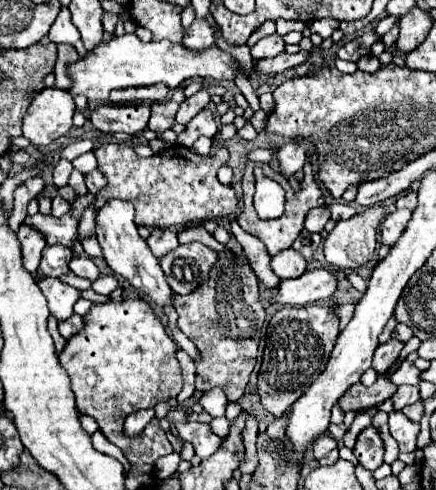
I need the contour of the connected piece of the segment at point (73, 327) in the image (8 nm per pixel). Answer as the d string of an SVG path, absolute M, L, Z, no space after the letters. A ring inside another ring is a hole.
M73 314L69 320L65 320L65 322L59 322L59 332L61 332L61 336L63 338L71 338L71 336L75 336L81 328L85 328L85 322L83 322L83 316L79 316L79 314Z

